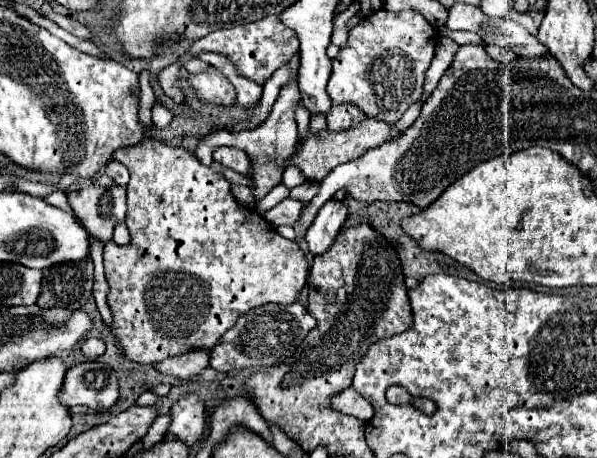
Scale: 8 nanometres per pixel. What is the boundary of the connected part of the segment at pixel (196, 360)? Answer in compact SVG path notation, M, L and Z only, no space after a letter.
M188 351L176 357L168 357L160 363L154 363L154 369L160 373L178 377L178 379L190 379L198 375L204 367L208 367L208 353L206 351Z

